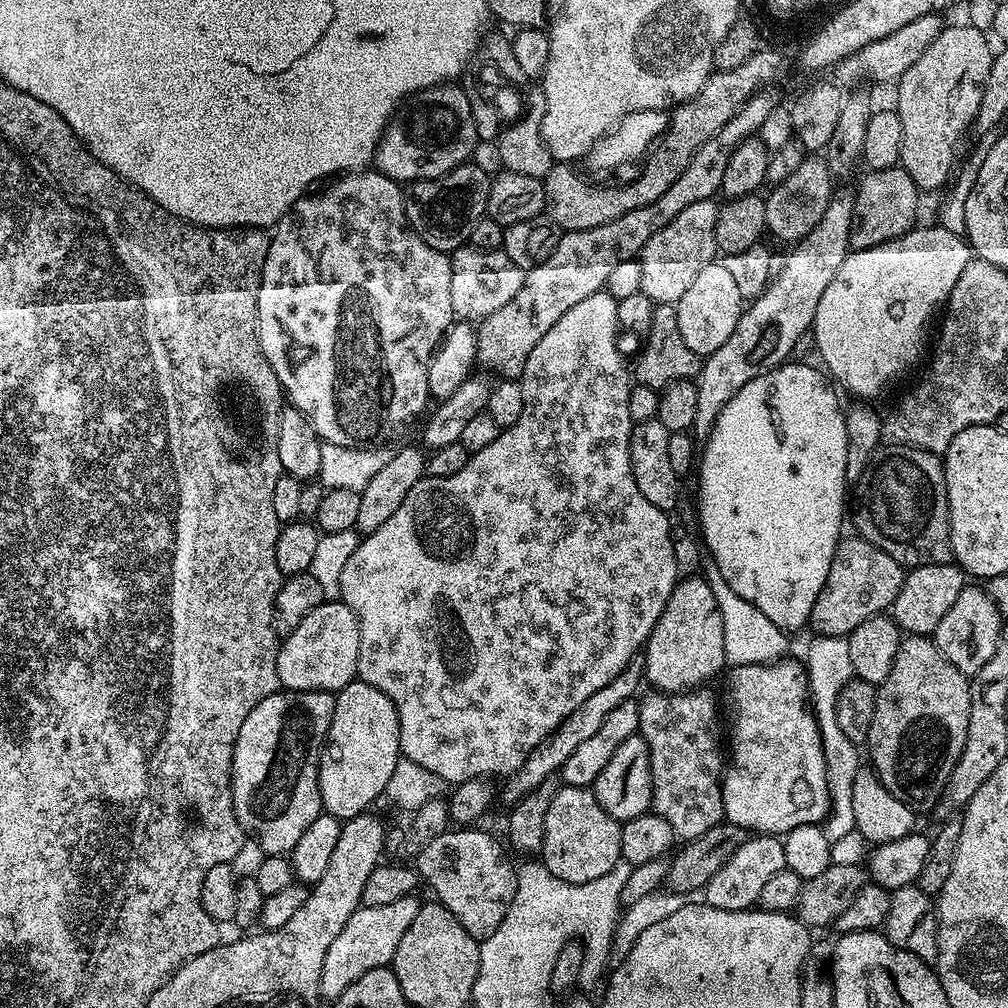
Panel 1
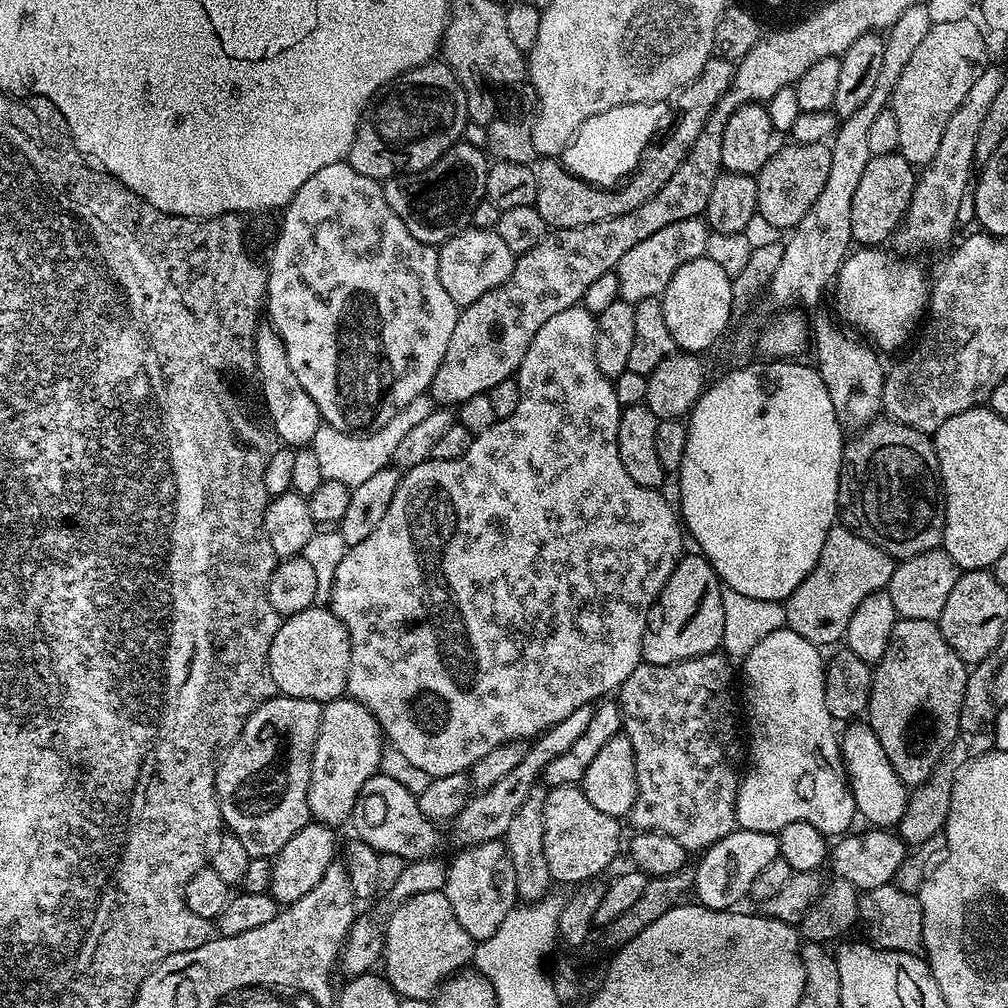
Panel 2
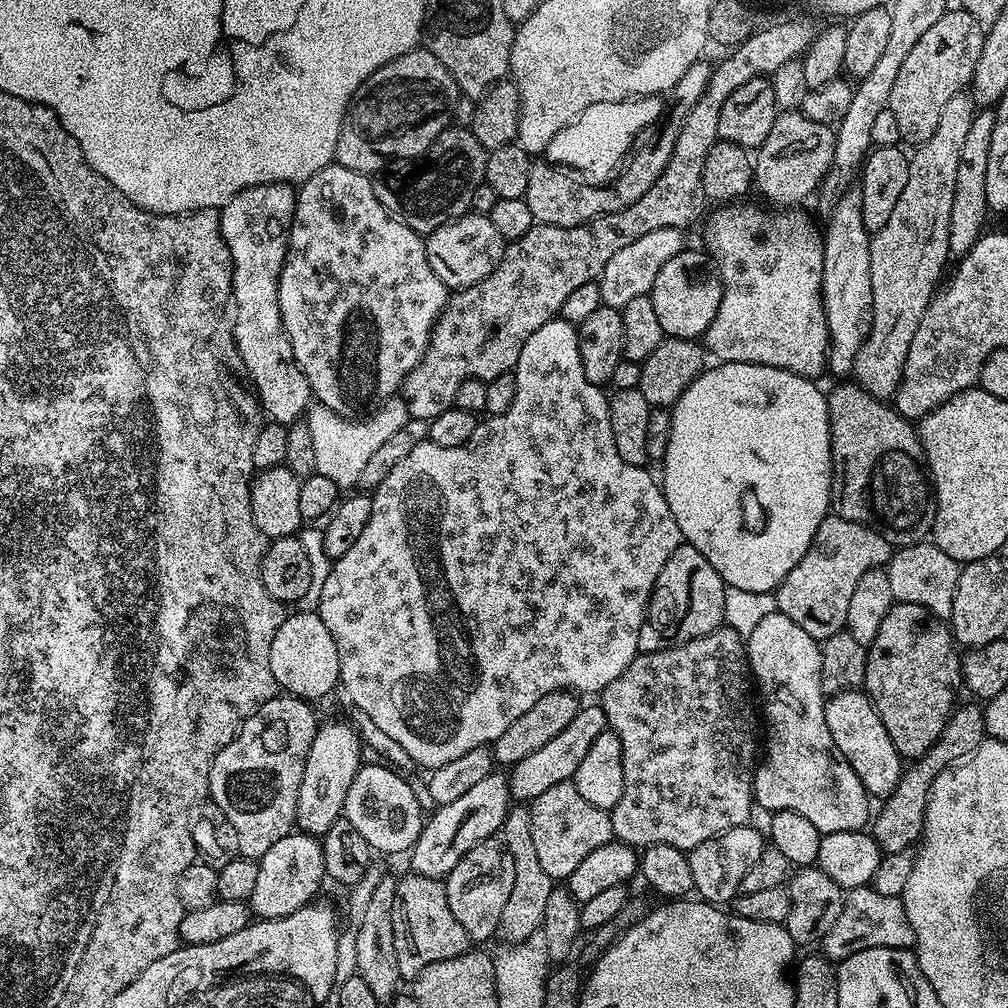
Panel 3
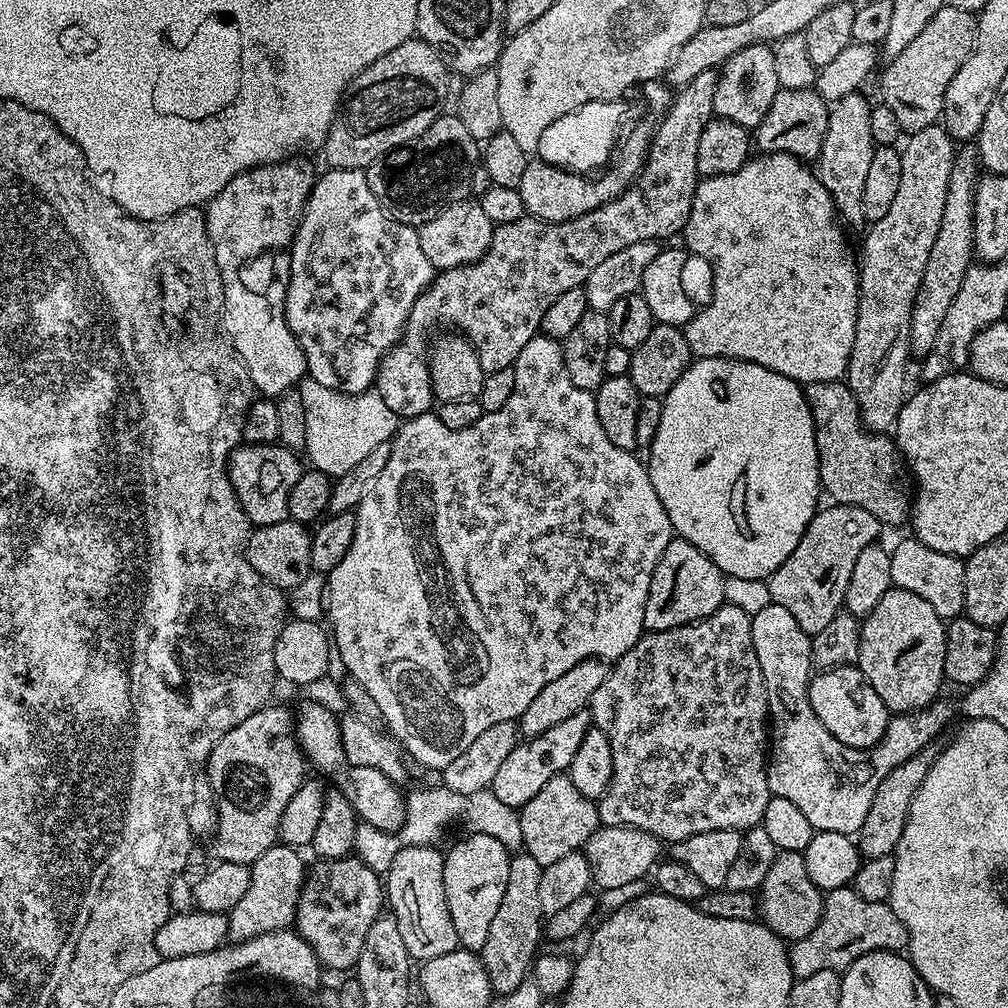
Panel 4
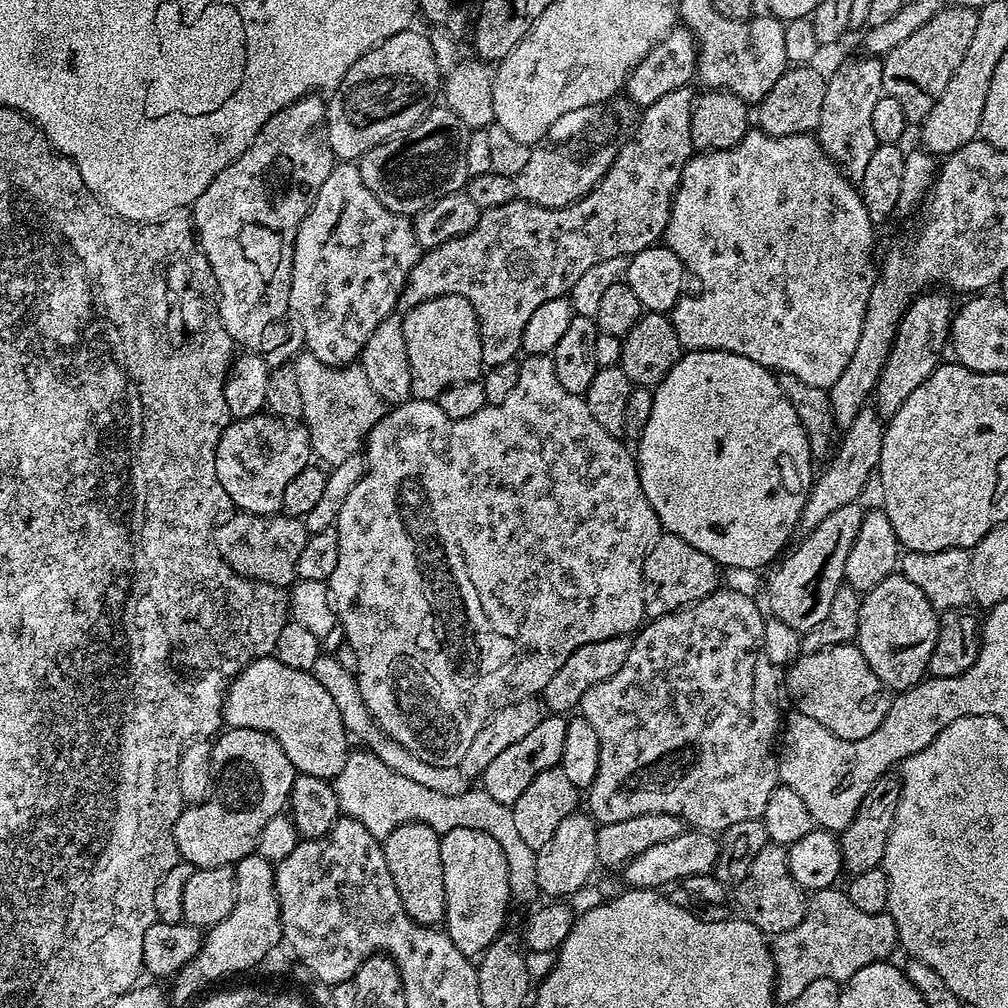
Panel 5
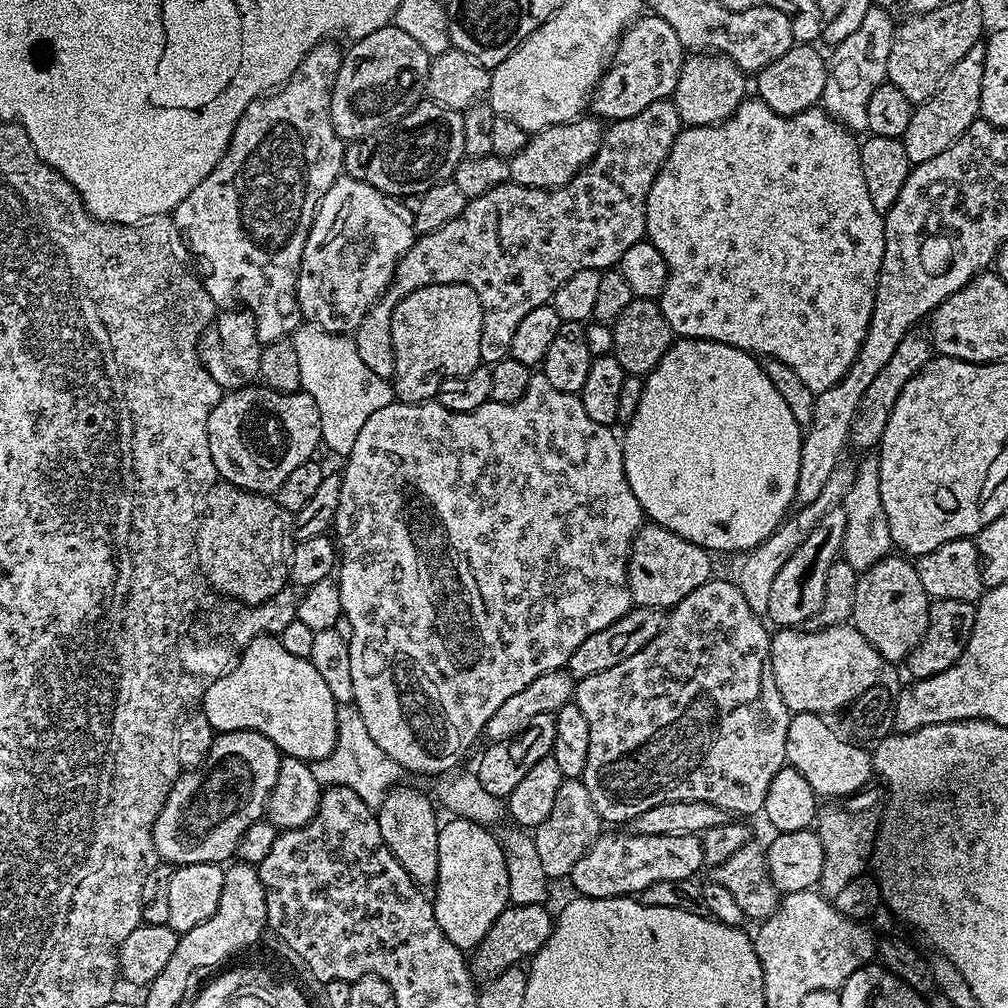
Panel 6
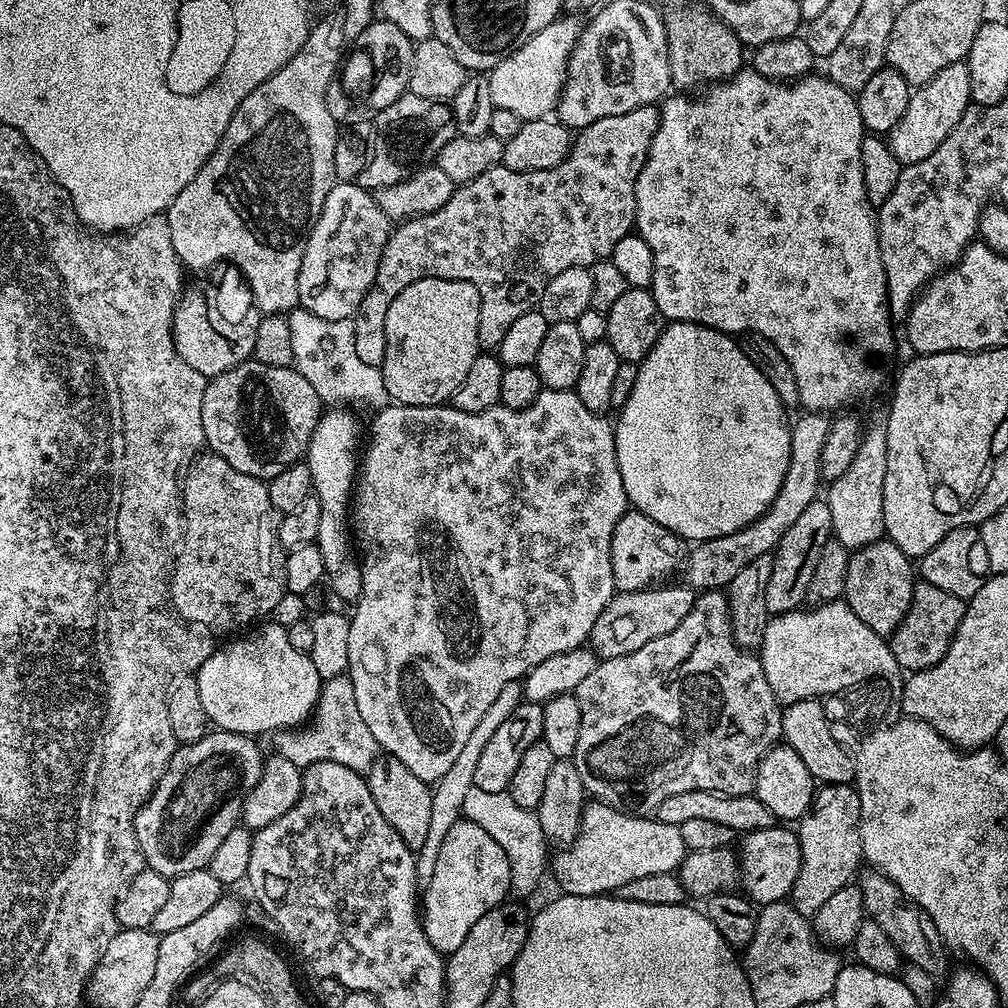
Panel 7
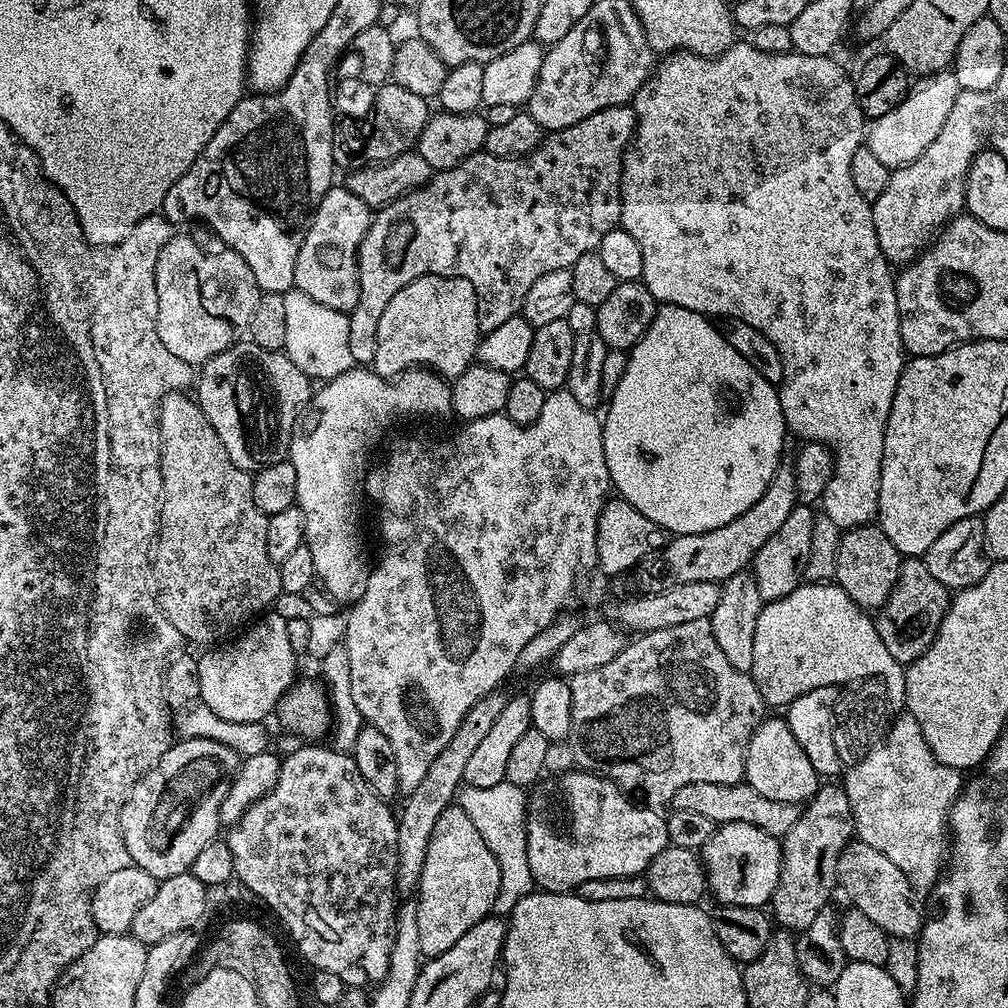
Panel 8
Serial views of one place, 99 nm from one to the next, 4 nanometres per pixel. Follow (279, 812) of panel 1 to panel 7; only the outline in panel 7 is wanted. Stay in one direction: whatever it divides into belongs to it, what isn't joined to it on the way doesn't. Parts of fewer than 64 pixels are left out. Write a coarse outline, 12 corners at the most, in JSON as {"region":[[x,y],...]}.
{"region":[[210,730],[177,747],[136,812],[169,878],[207,869],[266,756]]}

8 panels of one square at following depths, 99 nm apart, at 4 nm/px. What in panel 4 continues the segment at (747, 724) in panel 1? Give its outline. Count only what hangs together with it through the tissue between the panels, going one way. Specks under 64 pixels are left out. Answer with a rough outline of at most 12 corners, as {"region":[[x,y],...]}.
{"region":[[752,613],[768,691],[768,785],[817,832],[859,833],[882,778],[952,720],[893,715],[867,753],[818,722],[812,636]]}

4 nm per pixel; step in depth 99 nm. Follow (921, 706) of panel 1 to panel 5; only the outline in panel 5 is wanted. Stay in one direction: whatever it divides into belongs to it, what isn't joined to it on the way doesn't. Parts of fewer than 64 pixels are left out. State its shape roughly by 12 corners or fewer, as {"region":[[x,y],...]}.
{"region":[[893,574],[861,595],[854,643],[889,693],[928,676],[938,610]]}

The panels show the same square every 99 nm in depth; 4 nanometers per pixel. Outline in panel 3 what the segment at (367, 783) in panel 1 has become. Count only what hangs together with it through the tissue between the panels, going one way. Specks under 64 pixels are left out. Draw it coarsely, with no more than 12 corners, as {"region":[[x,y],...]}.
{"region":[[347,719],[319,725],[296,828],[322,838],[362,765]]}

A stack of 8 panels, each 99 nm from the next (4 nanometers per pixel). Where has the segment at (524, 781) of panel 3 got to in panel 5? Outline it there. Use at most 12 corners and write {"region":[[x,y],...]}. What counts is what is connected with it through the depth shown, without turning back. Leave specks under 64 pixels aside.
{"region":[[545,715],[502,750],[482,789],[509,806],[559,765],[567,719]]}

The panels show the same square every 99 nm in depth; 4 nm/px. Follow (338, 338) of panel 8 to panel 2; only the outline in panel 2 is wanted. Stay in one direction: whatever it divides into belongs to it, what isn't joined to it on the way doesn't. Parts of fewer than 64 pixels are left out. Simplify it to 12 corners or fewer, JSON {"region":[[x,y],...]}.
{"region":[[431,395],[367,434],[321,423],[310,447],[324,479],[350,489],[389,467],[434,411]]}

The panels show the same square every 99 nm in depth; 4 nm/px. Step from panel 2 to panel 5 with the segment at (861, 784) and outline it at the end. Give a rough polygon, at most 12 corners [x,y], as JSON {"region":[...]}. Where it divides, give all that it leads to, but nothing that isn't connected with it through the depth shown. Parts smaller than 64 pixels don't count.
{"region":[[855,643],[787,665],[795,711],[843,740],[892,705]]}

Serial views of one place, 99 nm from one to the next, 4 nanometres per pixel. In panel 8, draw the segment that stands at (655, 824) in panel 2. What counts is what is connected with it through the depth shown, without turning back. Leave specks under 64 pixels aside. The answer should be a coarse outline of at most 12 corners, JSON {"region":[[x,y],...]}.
{"region":[[709,619],[574,674],[576,768],[739,784],[766,705]]}

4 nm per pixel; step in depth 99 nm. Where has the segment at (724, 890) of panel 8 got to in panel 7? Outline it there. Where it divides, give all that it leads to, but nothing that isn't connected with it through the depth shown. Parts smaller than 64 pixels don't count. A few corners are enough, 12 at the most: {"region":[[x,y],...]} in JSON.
{"region":[[788,826],[747,833],[739,883],[757,905],[787,901],[802,866]]}

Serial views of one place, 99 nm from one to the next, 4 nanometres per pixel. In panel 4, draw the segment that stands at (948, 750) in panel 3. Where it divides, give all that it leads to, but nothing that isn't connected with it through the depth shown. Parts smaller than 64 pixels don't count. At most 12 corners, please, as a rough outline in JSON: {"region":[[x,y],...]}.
{"region":[[929,746],[882,778],[858,833],[864,860],[891,856],[936,761]]}

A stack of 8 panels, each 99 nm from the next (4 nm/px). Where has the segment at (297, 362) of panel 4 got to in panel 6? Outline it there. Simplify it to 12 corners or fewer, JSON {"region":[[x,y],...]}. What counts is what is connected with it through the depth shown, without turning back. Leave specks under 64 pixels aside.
{"region":[[342,48],[242,114],[174,213],[264,346],[302,323],[316,211],[345,171]]}

